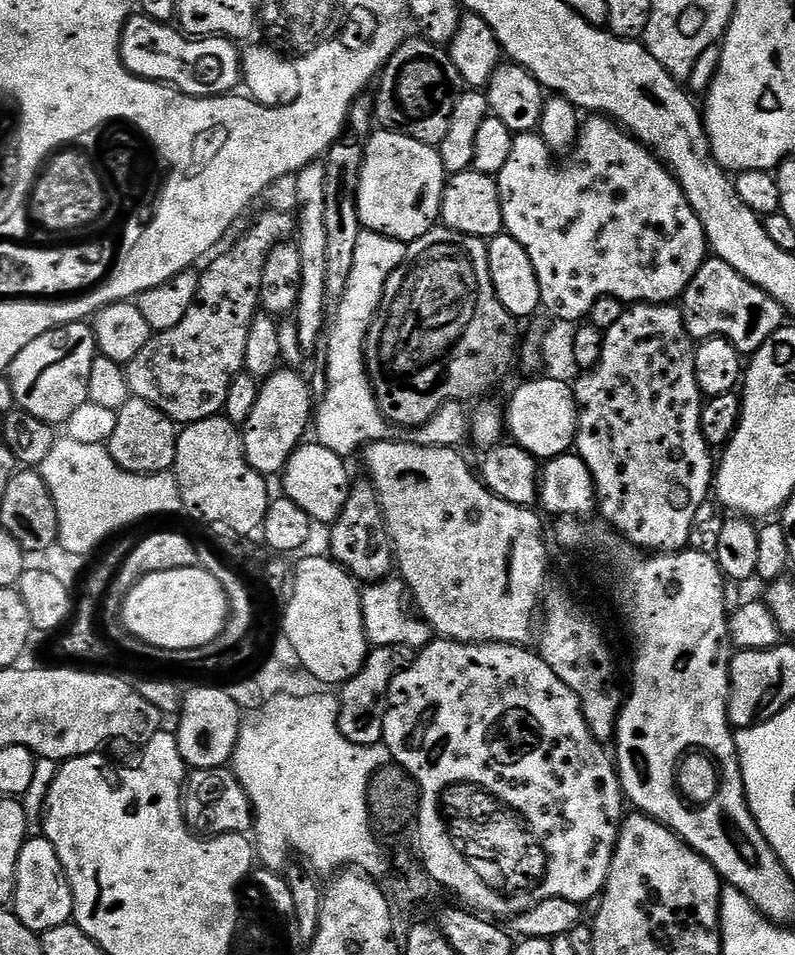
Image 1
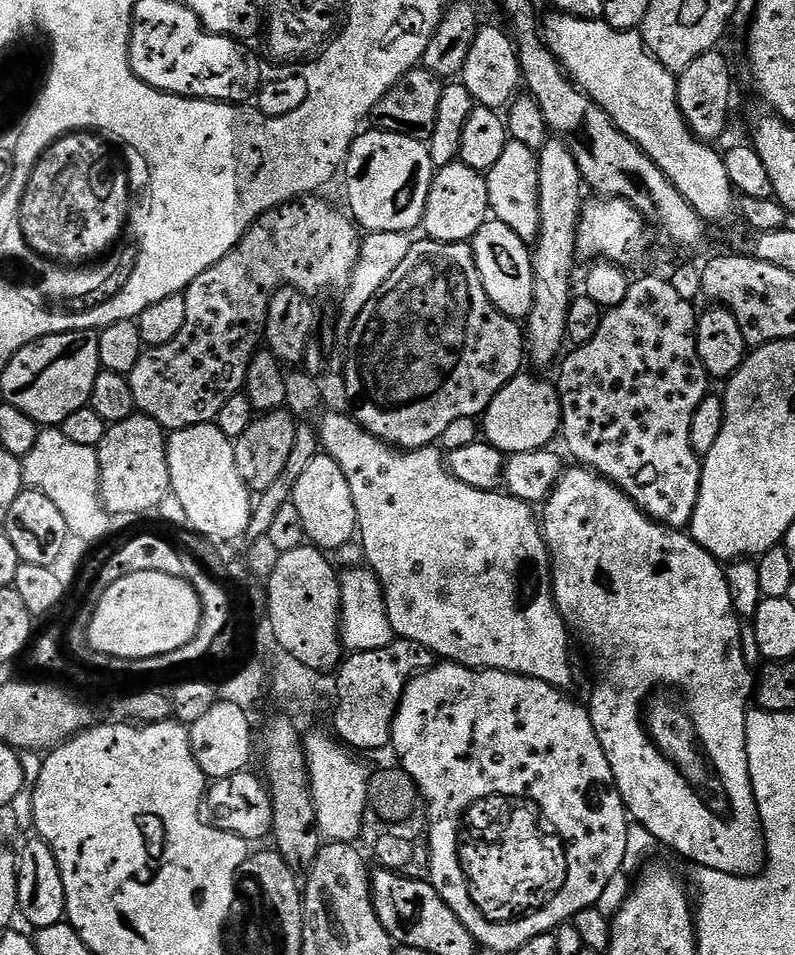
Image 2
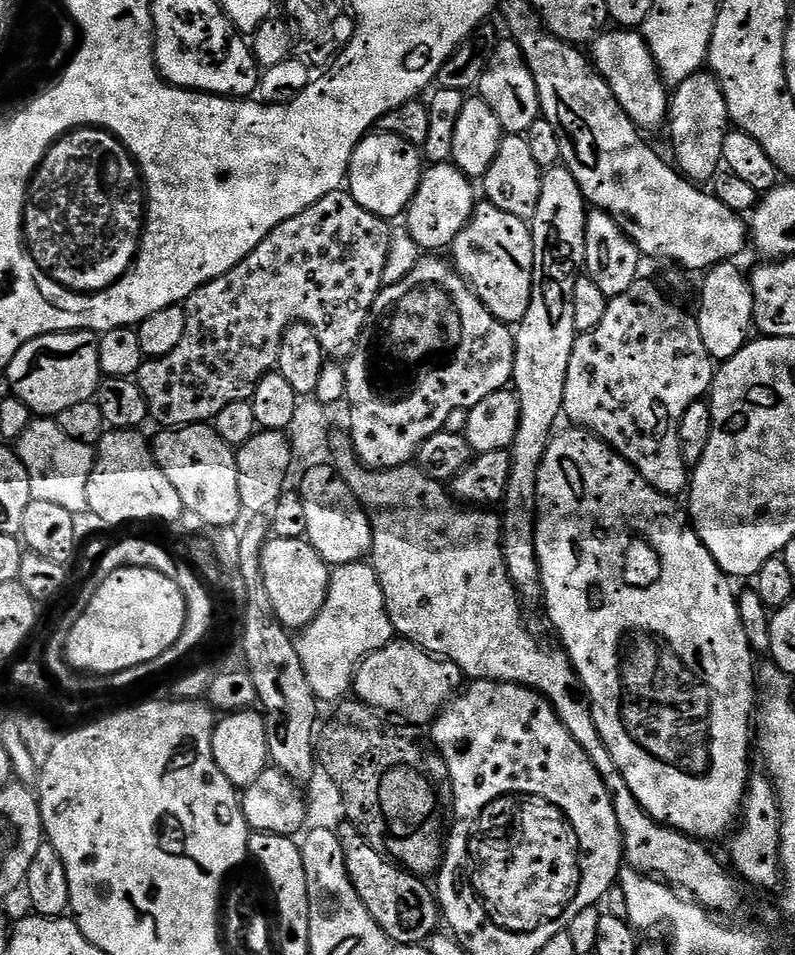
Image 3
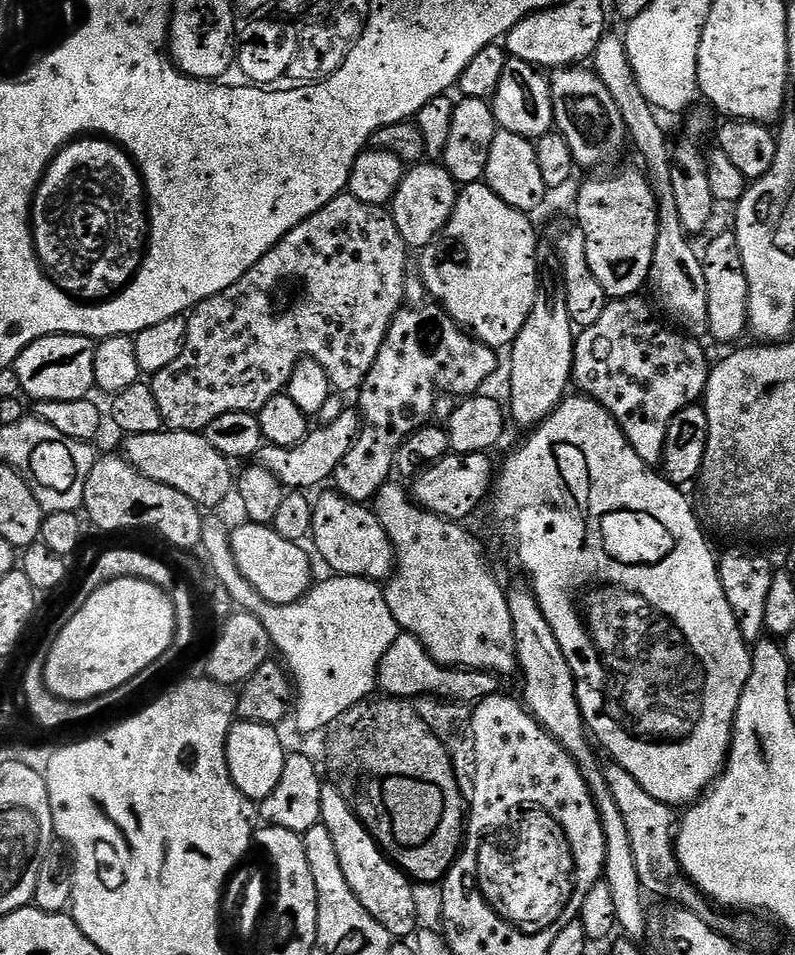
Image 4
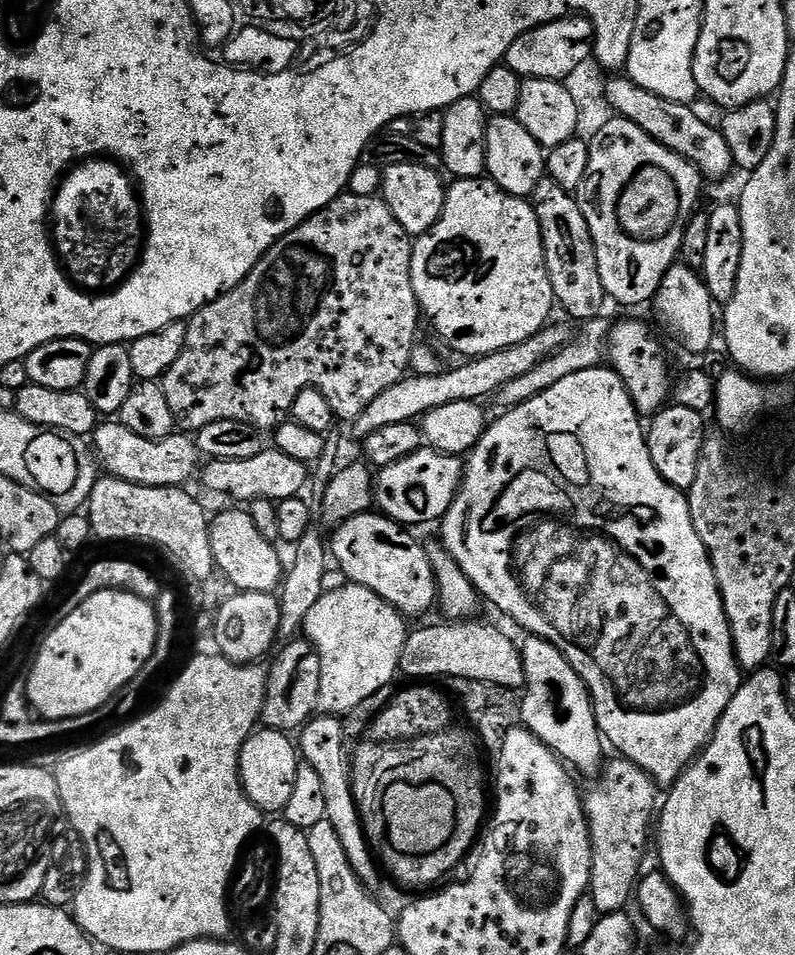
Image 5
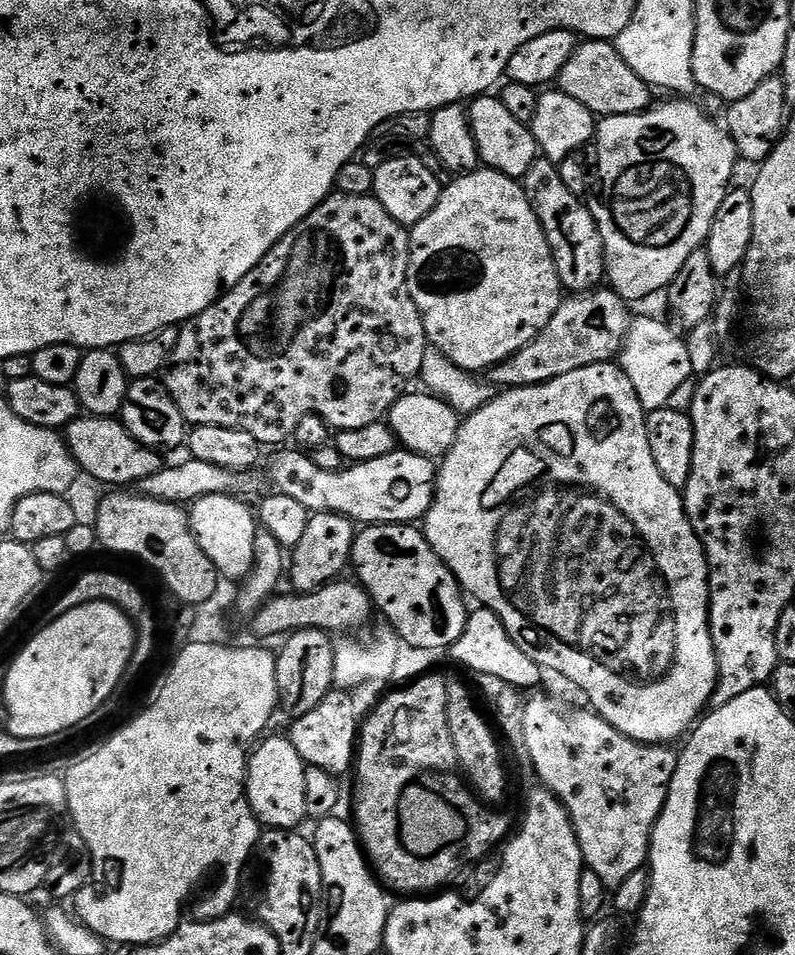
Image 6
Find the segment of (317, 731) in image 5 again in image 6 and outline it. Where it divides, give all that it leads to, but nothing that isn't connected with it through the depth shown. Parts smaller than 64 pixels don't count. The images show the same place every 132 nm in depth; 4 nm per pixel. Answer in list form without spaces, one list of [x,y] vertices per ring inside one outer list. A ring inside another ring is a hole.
[[[333,690],[310,710],[310,714],[302,714],[291,721],[290,739],[294,750],[304,760],[305,765],[326,770],[326,774],[343,778],[354,768],[354,757],[358,752],[358,733],[362,727],[362,712],[356,709],[356,700],[351,691]]]

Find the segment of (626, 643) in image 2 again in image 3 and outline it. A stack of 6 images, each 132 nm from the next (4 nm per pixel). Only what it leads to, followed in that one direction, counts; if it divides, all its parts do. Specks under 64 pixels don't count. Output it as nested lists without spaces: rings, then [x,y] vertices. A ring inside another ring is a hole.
[[[575,426],[567,430],[569,432],[557,431],[549,440],[542,466],[538,470],[536,553],[542,570],[542,604],[545,609],[548,607],[548,620],[553,630],[560,635],[559,643],[568,653],[586,690],[588,701],[592,704],[594,726],[598,726],[598,734],[606,750],[610,750],[610,758],[614,758],[622,778],[626,778],[626,786],[630,786],[634,798],[638,798],[638,806],[642,806],[642,810],[646,810],[646,814],[650,814],[650,818],[659,824],[682,832],[685,836],[705,842],[713,842],[719,836],[727,837],[737,827],[742,816],[744,798],[748,795],[748,735],[754,732],[753,712],[758,704],[757,665],[752,664],[754,653],[748,644],[746,630],[742,630],[742,618],[736,605],[738,596],[735,591],[732,593],[733,581],[714,562],[700,540],[700,535],[692,527],[685,509],[681,505],[680,509],[673,497],[663,496],[651,488],[646,478],[642,478],[642,474],[630,466],[630,462],[623,460],[597,436]]]

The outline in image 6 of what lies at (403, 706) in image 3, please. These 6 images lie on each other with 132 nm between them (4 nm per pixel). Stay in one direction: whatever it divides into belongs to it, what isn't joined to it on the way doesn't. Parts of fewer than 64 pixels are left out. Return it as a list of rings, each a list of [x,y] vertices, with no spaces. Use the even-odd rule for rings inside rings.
[[[483,606],[477,607],[469,615],[466,630],[462,638],[458,638],[458,642],[452,644],[450,655],[462,667],[469,668],[469,673],[494,674],[494,678],[502,678],[502,682],[510,682],[510,686],[521,690],[532,690],[528,688],[534,687],[542,675],[542,669],[534,662],[534,658],[530,658],[526,650],[521,650],[518,642],[514,642],[514,638],[510,638],[498,614],[494,614]]]

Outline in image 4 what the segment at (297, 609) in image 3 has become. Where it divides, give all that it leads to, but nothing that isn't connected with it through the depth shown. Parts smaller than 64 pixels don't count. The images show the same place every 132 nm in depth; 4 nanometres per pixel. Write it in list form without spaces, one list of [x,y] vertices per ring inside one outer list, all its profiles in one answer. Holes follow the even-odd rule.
[[[251,522],[243,523],[238,525],[236,529],[233,527],[230,532],[232,537],[232,557],[236,563],[236,569],[240,571],[240,576],[246,582],[250,582],[250,586],[254,590],[258,590],[258,594],[262,594],[262,598],[266,598],[268,604],[283,606],[301,600],[314,586],[314,579],[312,580],[313,557],[310,552],[310,557],[308,557],[308,552],[304,549],[304,546],[282,538],[282,534],[275,532],[269,525]]]

